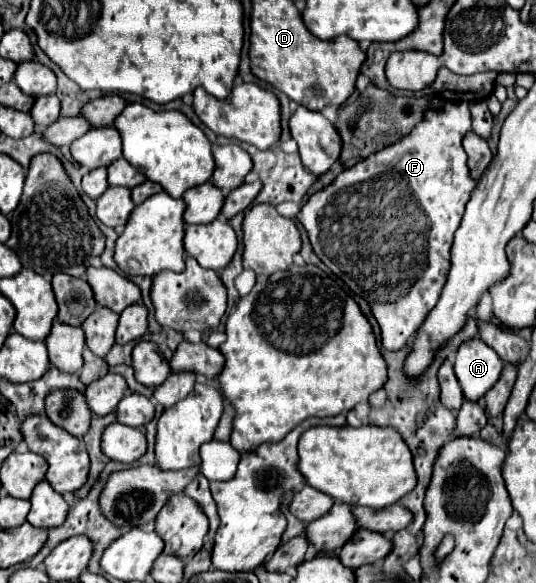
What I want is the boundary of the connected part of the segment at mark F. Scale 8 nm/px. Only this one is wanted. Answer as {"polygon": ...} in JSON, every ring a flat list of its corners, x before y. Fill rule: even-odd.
{"polygon":[[445,102,441,112,427,110,423,124,417,124,409,136,343,170,327,188,313,194,297,214,297,220,311,236,313,252,351,292,369,302,387,350,401,350,413,338,431,308,439,302,443,284,447,282,453,234,461,224,465,204,475,188,461,144,469,130,471,112,467,104]]}

